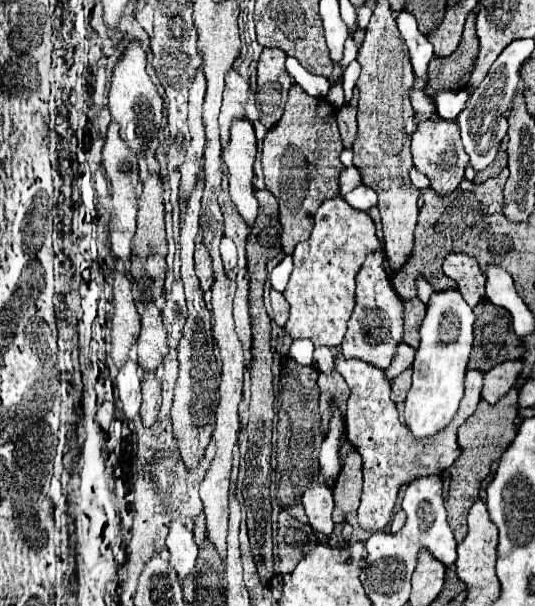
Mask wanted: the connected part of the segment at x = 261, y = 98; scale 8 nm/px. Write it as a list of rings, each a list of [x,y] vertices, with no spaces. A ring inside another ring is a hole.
[[[278,47],[262,49],[258,61],[258,89],[256,89],[256,107],[260,111],[260,121],[266,129],[276,125],[282,117],[288,89],[292,77],[284,67],[286,53]]]

